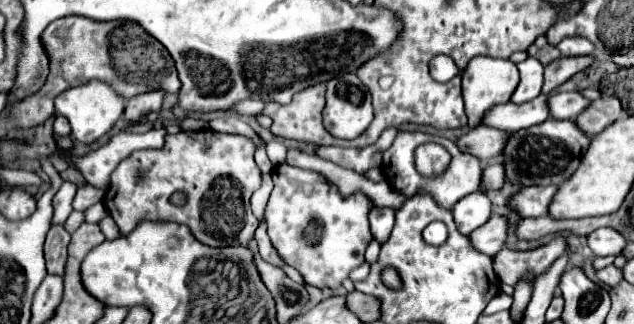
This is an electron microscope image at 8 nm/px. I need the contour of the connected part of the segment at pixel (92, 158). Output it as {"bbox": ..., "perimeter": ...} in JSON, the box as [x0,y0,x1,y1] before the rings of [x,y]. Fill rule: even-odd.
{"bbox":[71,127,164,191],"perimeter":[[[164,127],[146,133],[118,133],[107,144],[84,156],[71,156],[71,161],[90,185],[106,191],[110,173],[122,159],[126,159],[134,149],[160,149],[164,145],[164,137]]]}

